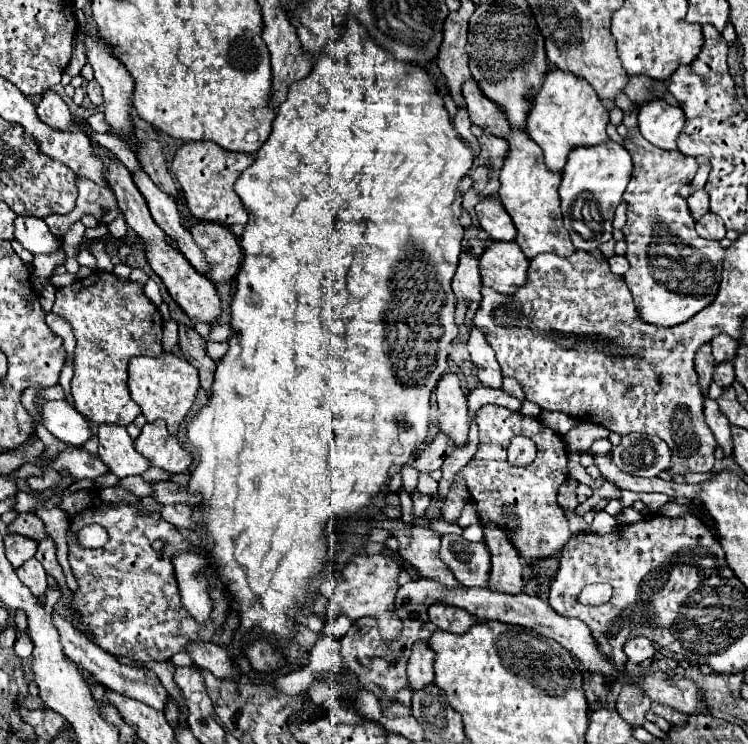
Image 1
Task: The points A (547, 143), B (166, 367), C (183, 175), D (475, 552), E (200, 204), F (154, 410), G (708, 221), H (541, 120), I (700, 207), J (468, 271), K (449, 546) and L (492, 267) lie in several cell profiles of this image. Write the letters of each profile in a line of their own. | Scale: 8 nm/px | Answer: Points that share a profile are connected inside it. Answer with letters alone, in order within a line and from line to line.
A H
B F
C E
D K
G
I
J
L

